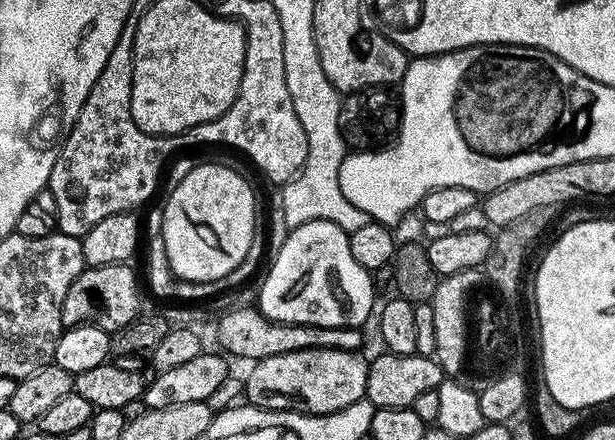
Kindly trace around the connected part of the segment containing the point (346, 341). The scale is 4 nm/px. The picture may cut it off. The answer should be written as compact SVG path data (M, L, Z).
M256 307L233 308L222 320L216 321L218 336L216 347L229 356L238 355L255 361L271 358L275 354L291 354L295 350L343 350L357 352L360 349L361 328L332 328L314 324L284 324L269 320Z

